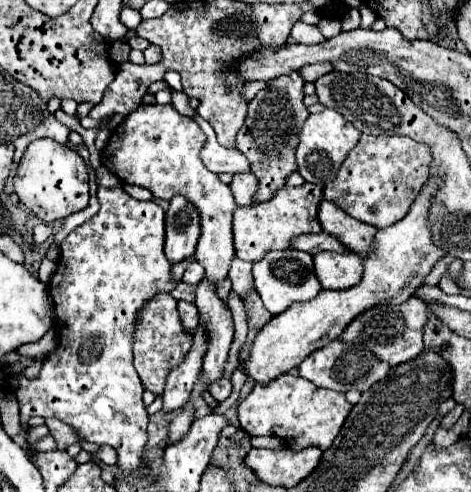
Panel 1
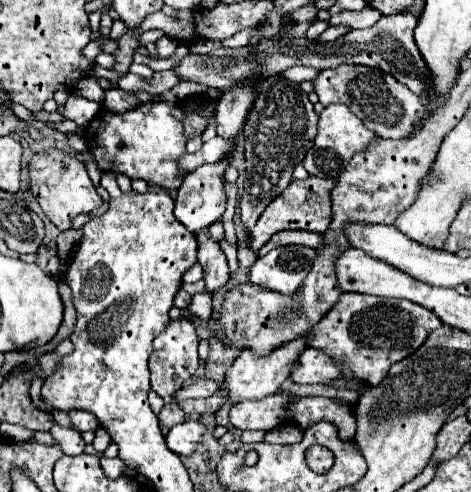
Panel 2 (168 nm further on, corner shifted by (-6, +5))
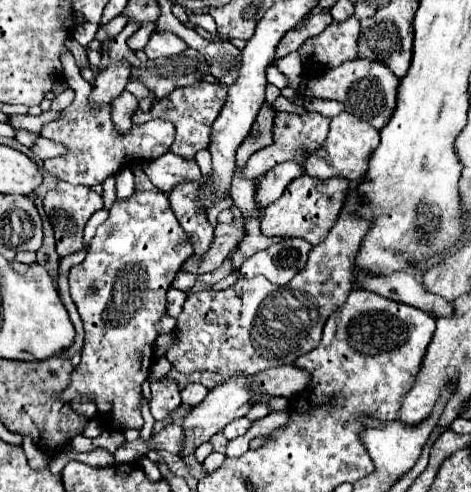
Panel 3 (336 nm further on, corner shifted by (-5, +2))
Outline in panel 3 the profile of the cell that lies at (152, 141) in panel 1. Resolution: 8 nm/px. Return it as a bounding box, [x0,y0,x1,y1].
[40,51,176,187]

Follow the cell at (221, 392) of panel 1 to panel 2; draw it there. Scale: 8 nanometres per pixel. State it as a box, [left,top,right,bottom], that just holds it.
[174,378,219,403]

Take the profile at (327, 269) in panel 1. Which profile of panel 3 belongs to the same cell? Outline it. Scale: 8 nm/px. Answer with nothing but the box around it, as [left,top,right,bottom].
[356,271,454,317]

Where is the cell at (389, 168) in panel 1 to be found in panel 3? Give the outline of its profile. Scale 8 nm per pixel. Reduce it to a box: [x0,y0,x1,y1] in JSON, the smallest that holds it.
[166,191,370,377]

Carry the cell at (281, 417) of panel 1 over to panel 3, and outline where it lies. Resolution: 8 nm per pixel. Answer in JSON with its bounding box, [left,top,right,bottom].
[222,417,250,439]

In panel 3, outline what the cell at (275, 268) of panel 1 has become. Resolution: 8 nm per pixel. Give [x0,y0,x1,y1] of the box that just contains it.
[240,239,312,287]

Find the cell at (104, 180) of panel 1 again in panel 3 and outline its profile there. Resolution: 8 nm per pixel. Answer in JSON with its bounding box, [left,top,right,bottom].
[115,167,134,199]

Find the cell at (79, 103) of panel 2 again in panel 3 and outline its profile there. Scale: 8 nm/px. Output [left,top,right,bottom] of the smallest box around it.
[8,111,60,131]

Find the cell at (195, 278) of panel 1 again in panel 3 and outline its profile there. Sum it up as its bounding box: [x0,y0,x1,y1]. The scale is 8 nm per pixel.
[172,271,196,293]

